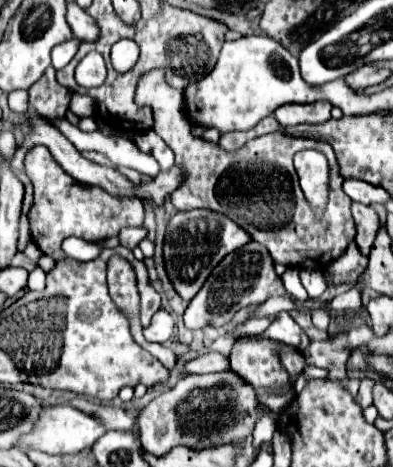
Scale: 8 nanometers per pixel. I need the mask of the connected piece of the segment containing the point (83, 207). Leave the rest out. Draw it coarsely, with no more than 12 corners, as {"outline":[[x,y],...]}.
{"outline":[[46,146],[26,154],[34,244],[100,242],[142,226],[136,196],[70,178]]}

